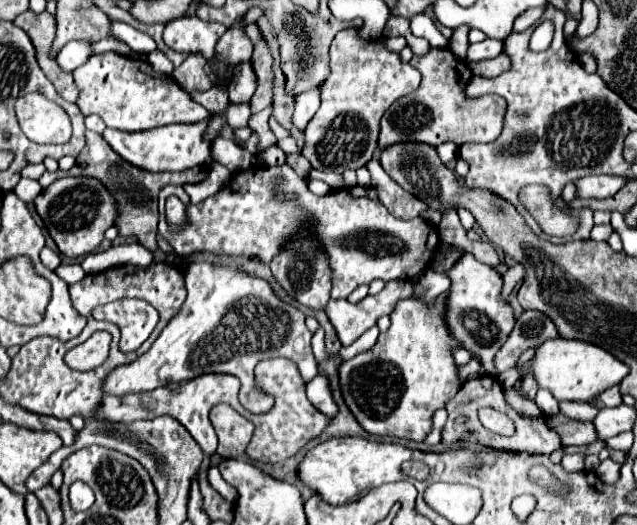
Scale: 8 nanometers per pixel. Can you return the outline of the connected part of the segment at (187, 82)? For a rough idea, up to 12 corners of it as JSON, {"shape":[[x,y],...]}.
{"shape":[[192,53],[172,77],[188,93],[206,91],[206,59]]}

